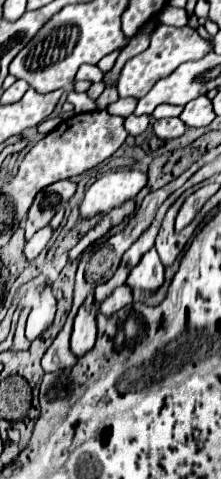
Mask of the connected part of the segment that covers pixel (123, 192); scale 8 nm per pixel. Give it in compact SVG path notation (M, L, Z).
M122 168L98 176L96 182L86 190L86 196L80 204L80 218L108 214L122 202L136 198L136 194L146 186L146 182L148 176L134 168Z

